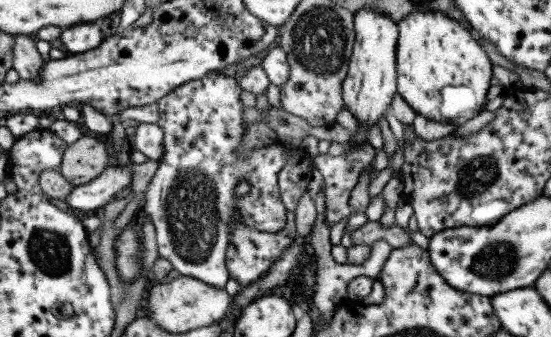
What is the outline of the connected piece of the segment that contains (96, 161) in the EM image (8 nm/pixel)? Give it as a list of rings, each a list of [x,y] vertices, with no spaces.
[[[88,136],[68,145],[58,170],[74,187],[88,184],[108,167],[107,144]]]

